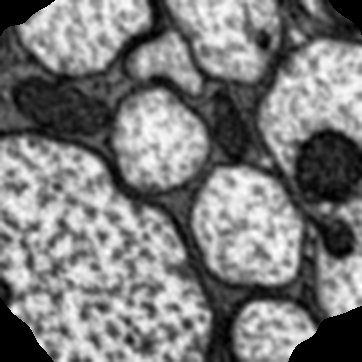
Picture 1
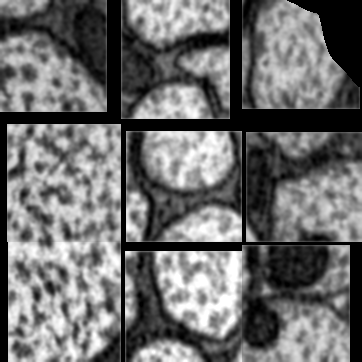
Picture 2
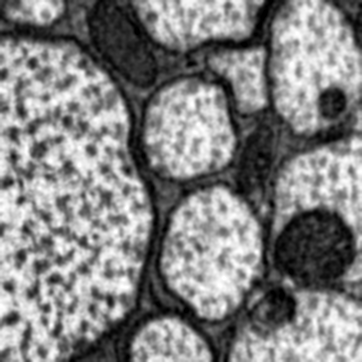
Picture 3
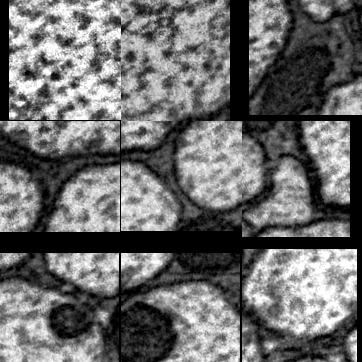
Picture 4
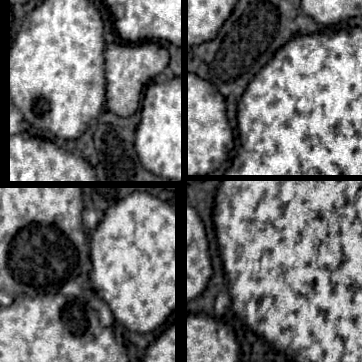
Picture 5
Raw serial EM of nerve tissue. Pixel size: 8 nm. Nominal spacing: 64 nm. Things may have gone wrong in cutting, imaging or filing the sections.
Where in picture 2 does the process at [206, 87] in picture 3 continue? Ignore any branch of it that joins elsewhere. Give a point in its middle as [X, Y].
[189, 147]

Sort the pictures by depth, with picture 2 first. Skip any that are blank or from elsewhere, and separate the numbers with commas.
2, 4, 1, 5, 3

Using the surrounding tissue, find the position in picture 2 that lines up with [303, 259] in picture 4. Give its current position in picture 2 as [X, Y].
[274, 58]

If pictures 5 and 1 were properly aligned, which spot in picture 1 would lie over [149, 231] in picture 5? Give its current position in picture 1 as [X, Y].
[225, 203]

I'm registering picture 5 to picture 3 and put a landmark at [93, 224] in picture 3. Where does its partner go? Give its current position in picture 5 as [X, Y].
[273, 224]

